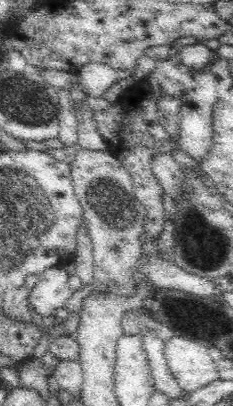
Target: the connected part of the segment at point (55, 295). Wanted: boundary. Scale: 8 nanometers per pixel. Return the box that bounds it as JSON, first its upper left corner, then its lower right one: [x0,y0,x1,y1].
[28,265,74,317]

